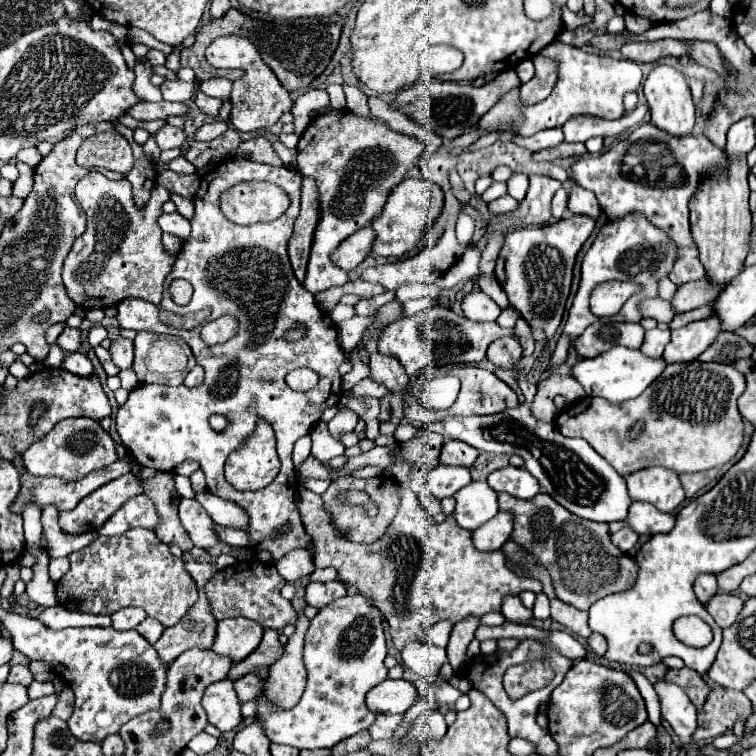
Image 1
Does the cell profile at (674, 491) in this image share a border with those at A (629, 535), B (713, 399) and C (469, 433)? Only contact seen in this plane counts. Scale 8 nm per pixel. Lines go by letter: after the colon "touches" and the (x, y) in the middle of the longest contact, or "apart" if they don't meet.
A: apart
B: touches (653, 466)
C: touches (627, 490)

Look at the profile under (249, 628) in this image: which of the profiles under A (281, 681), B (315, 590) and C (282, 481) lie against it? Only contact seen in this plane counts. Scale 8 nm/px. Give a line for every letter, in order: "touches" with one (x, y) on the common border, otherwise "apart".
A: apart
B: apart
C: apart

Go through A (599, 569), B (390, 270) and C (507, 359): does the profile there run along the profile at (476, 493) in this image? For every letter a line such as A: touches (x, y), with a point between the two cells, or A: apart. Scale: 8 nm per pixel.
A: touches (497, 502)
B: apart
C: apart

